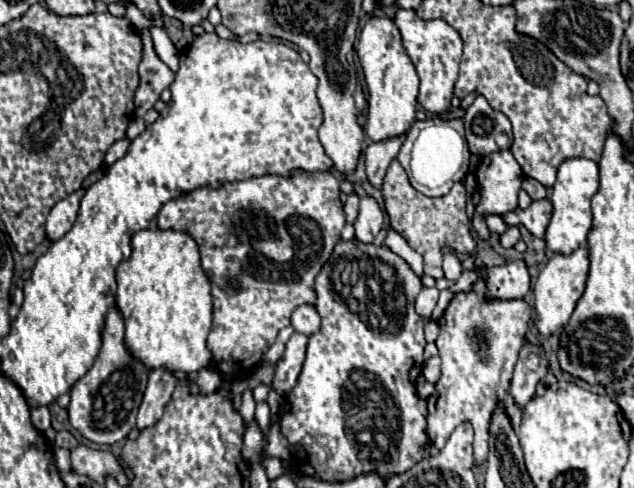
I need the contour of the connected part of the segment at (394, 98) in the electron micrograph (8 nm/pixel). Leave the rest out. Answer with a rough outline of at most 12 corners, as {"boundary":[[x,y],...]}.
{"boundary":[[371,18],[357,56],[373,142],[415,122],[419,76],[397,26]]}

